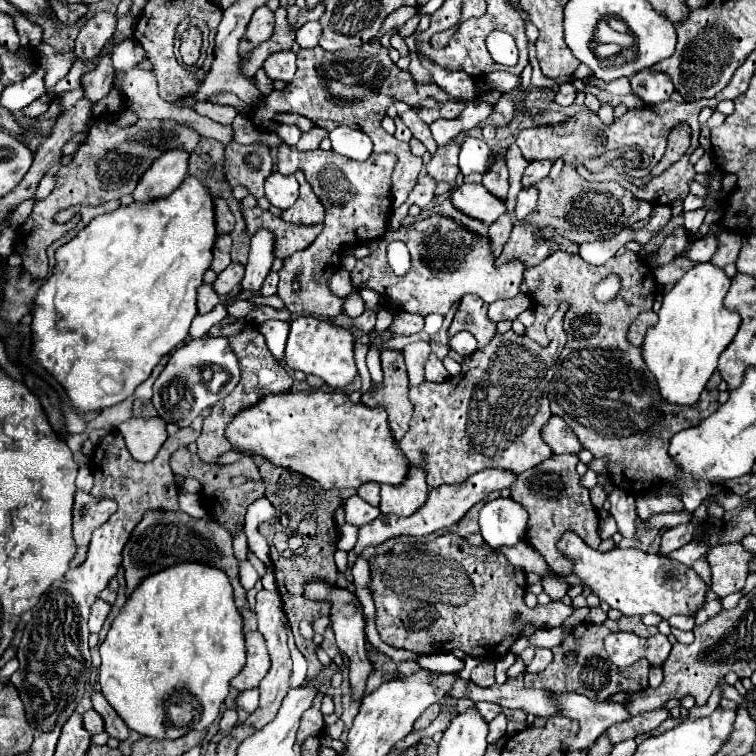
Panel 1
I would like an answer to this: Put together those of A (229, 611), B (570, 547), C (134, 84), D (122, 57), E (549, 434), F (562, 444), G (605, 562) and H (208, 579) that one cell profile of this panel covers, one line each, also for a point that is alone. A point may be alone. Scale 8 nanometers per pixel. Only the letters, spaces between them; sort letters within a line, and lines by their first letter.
A H
B G
C
D
E F

